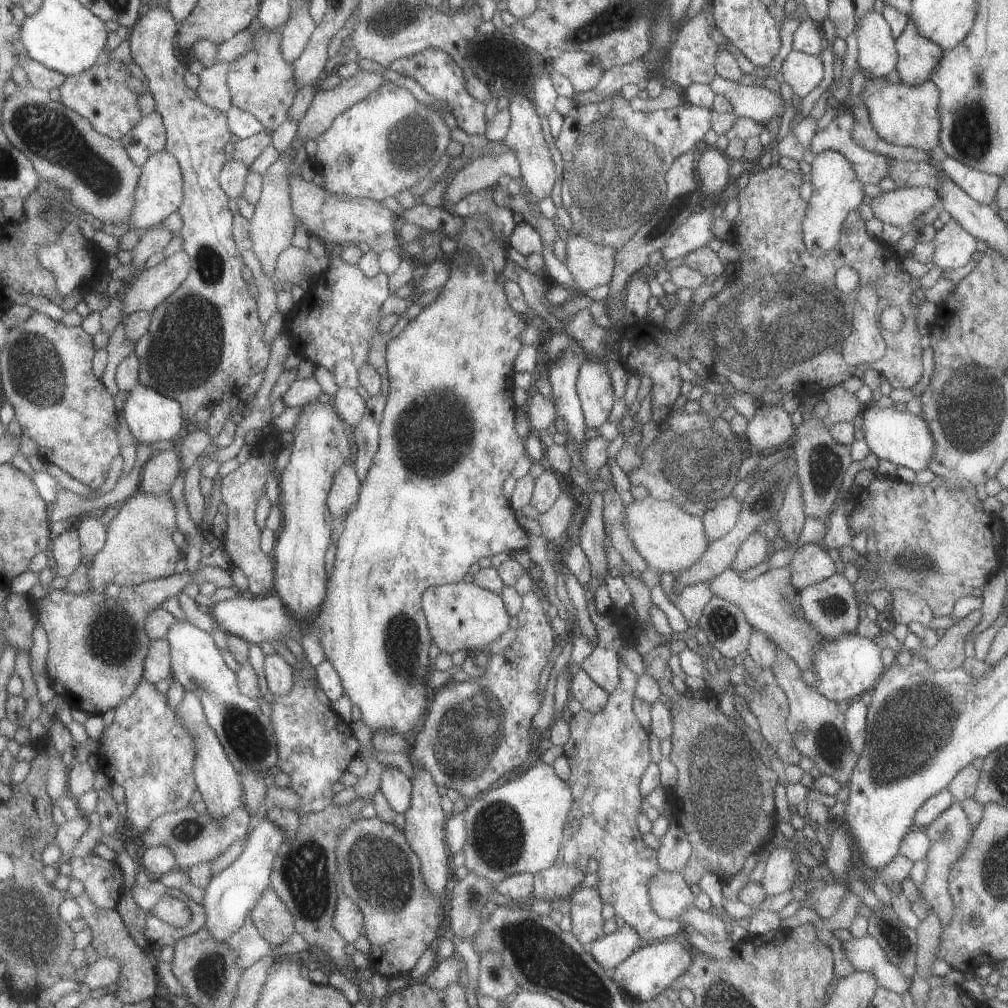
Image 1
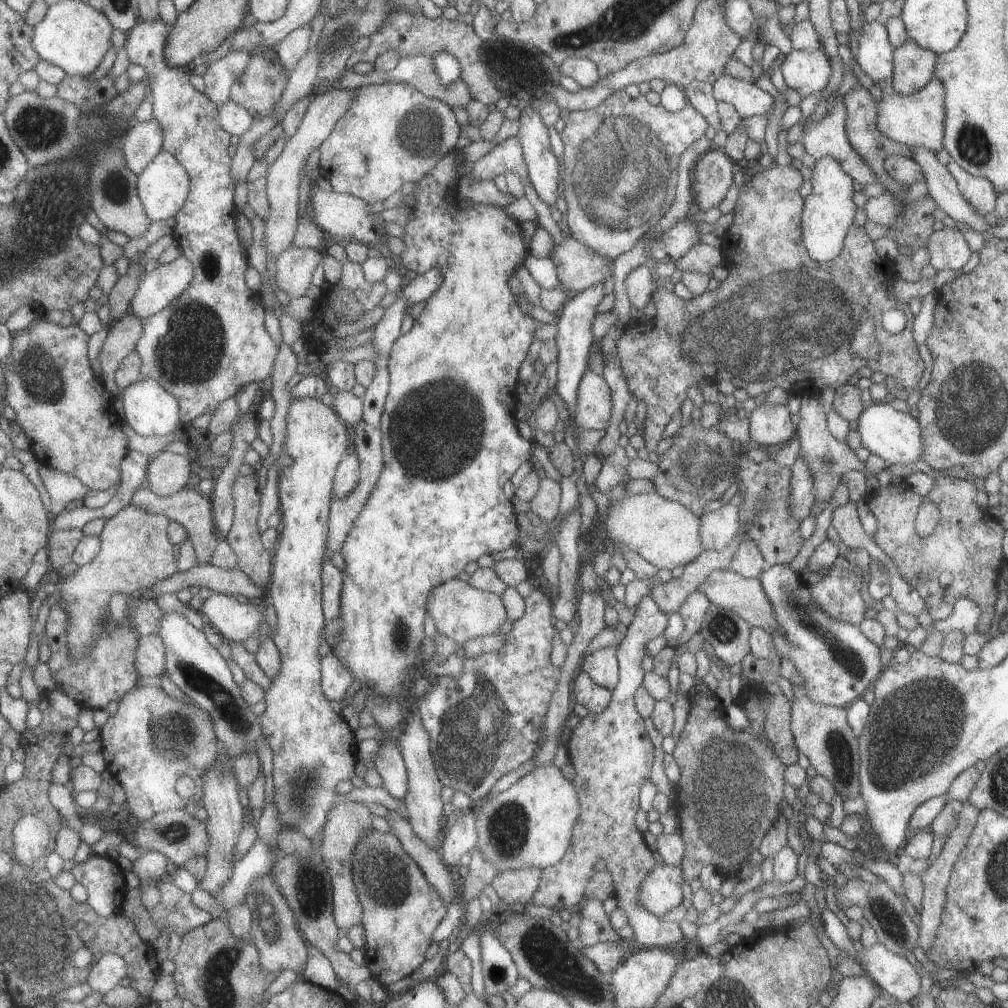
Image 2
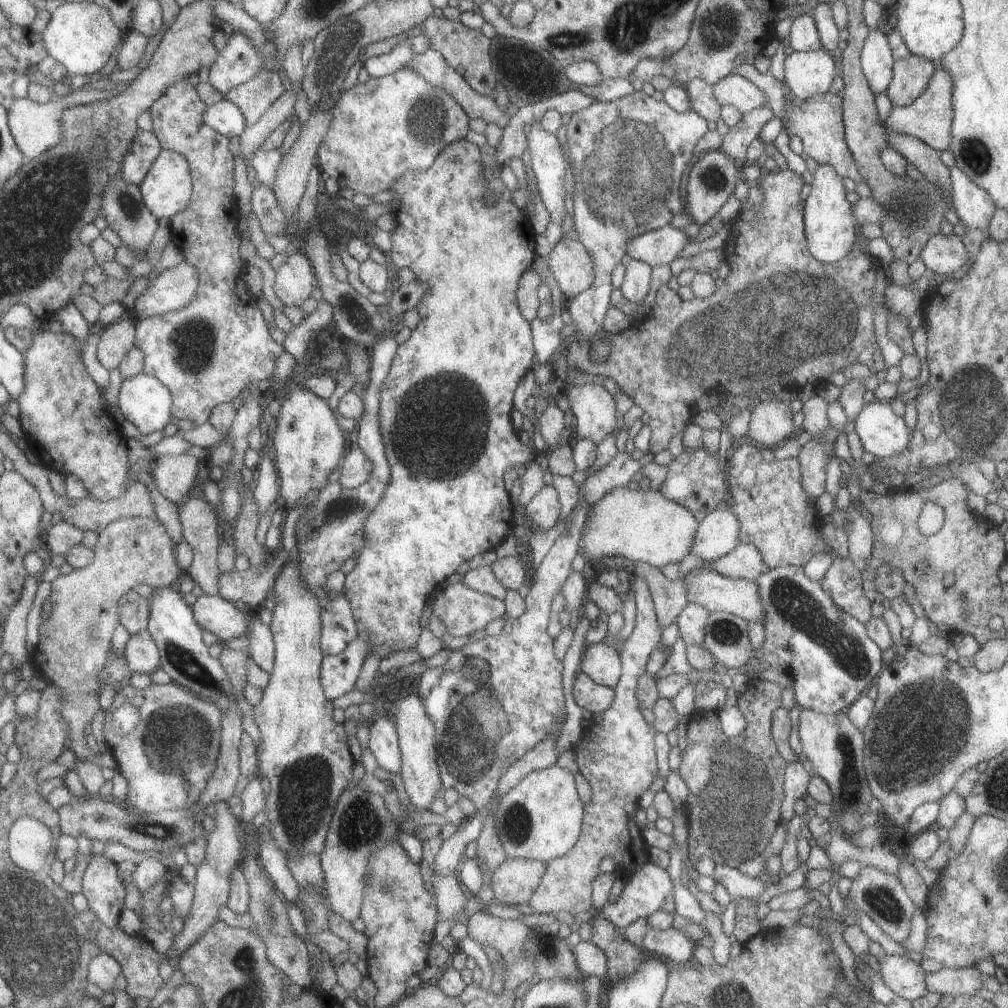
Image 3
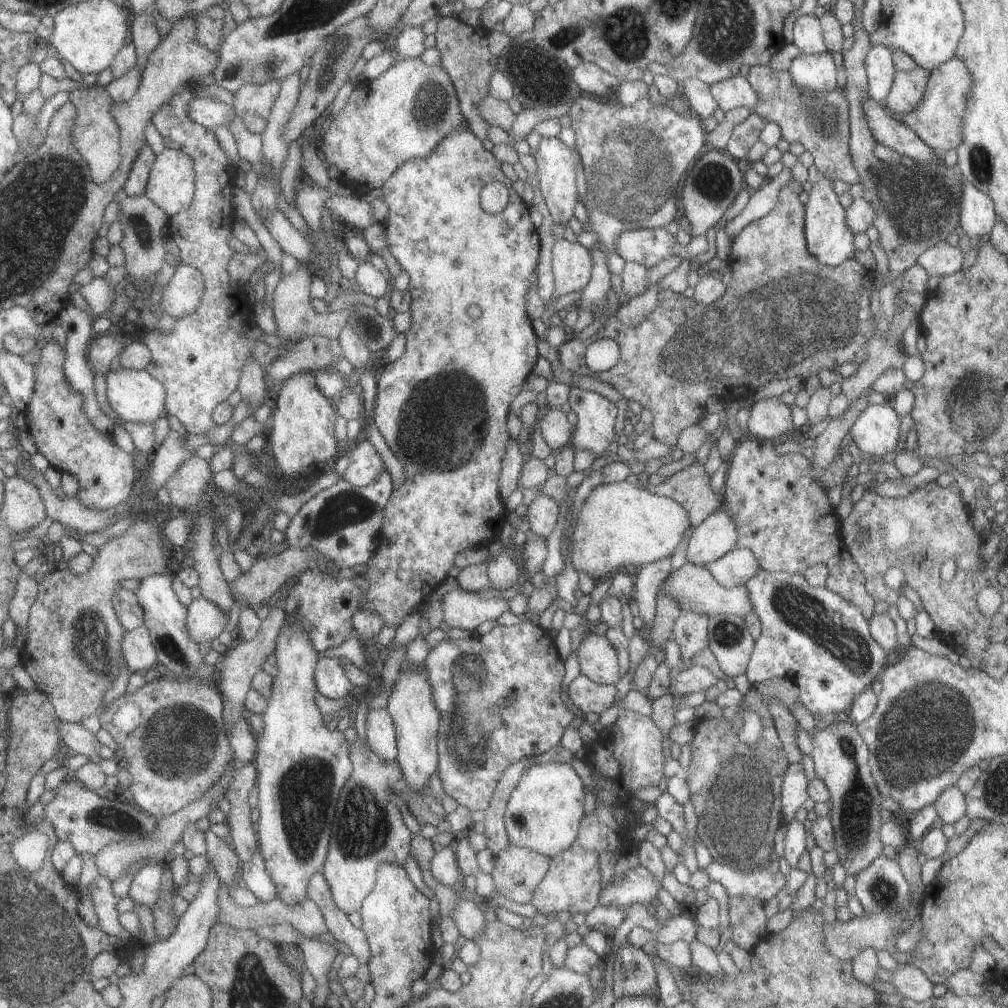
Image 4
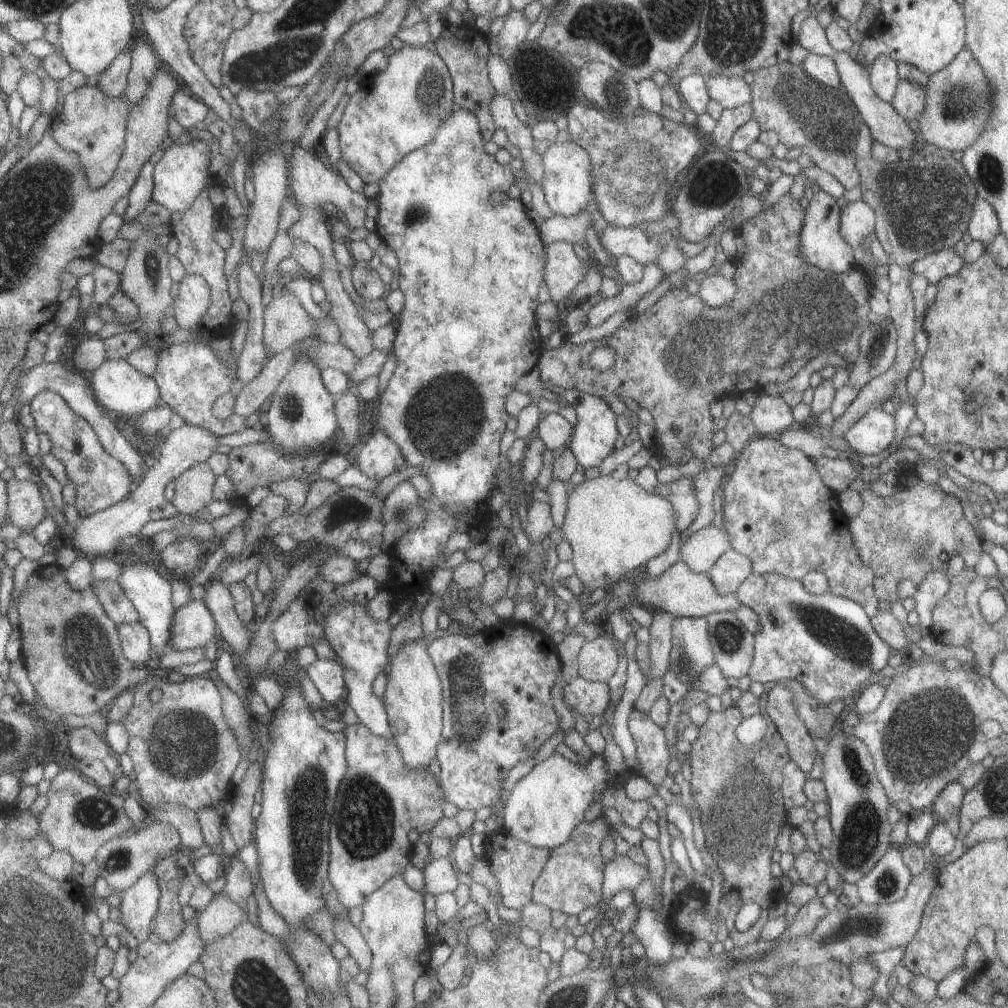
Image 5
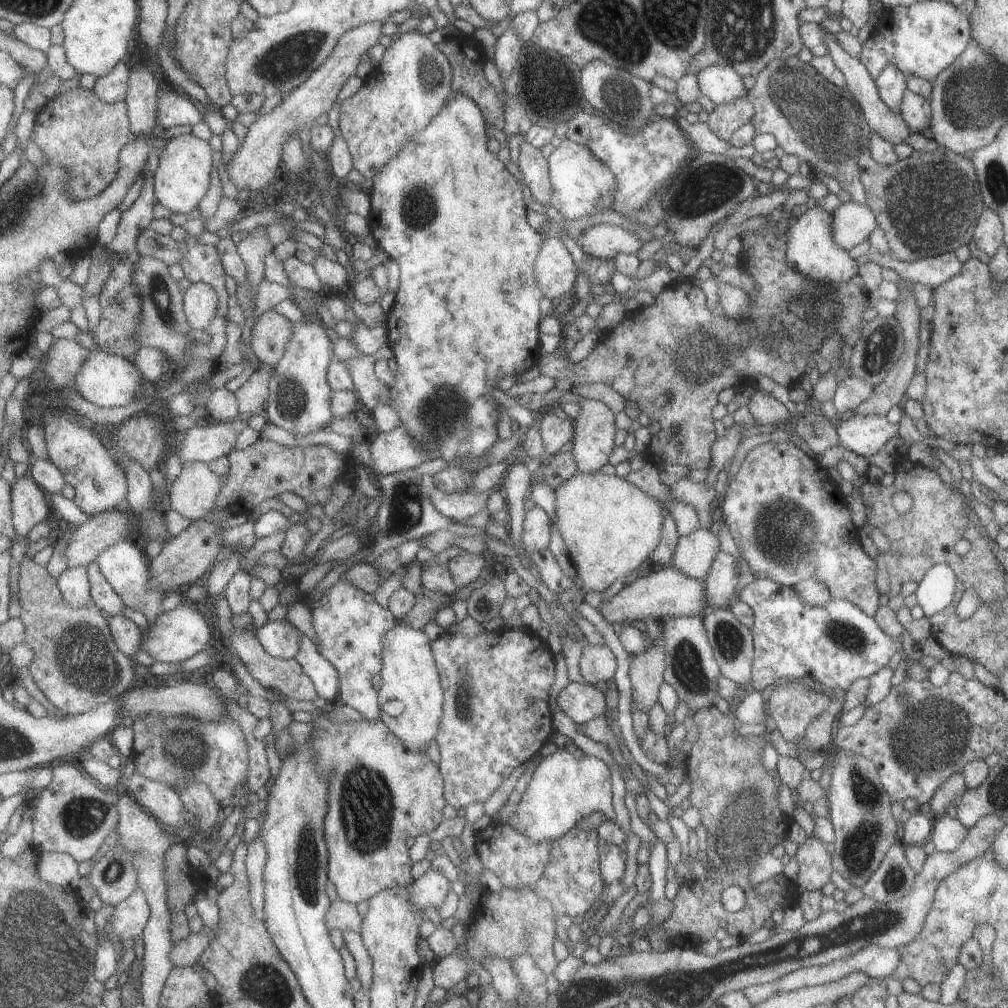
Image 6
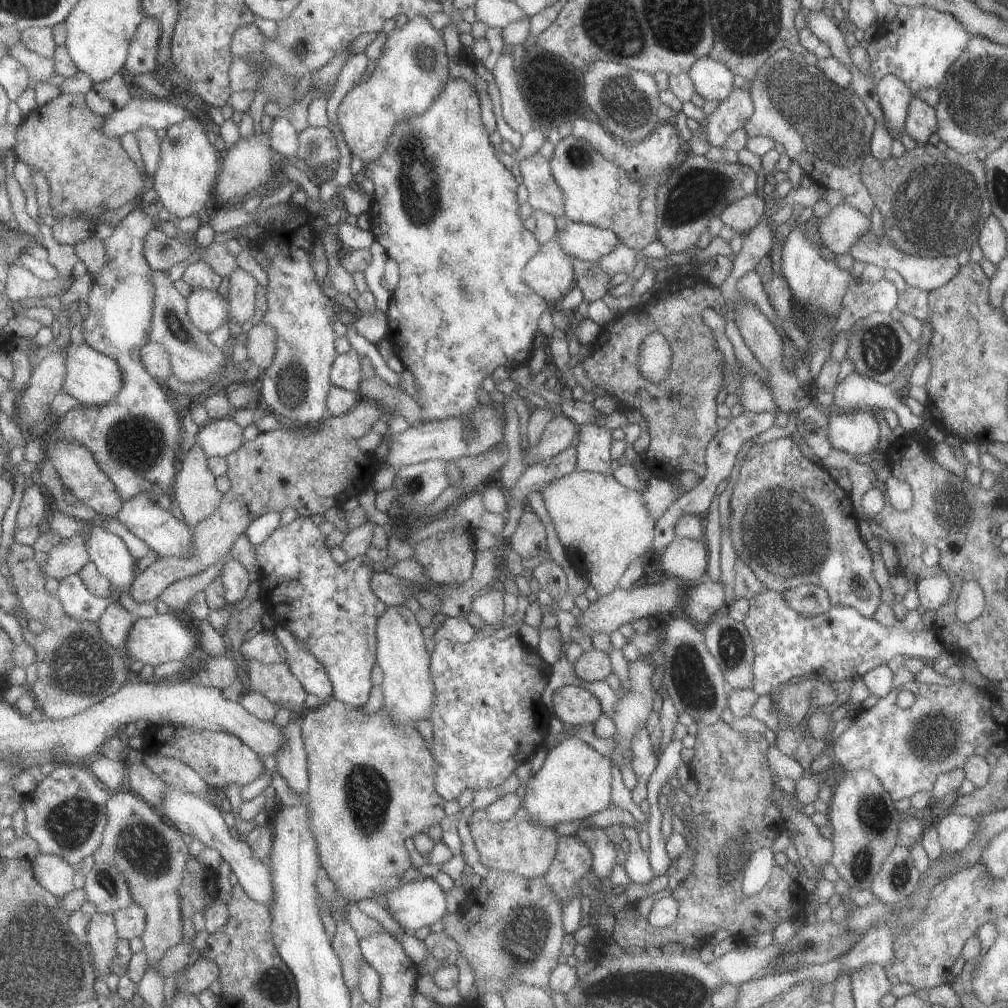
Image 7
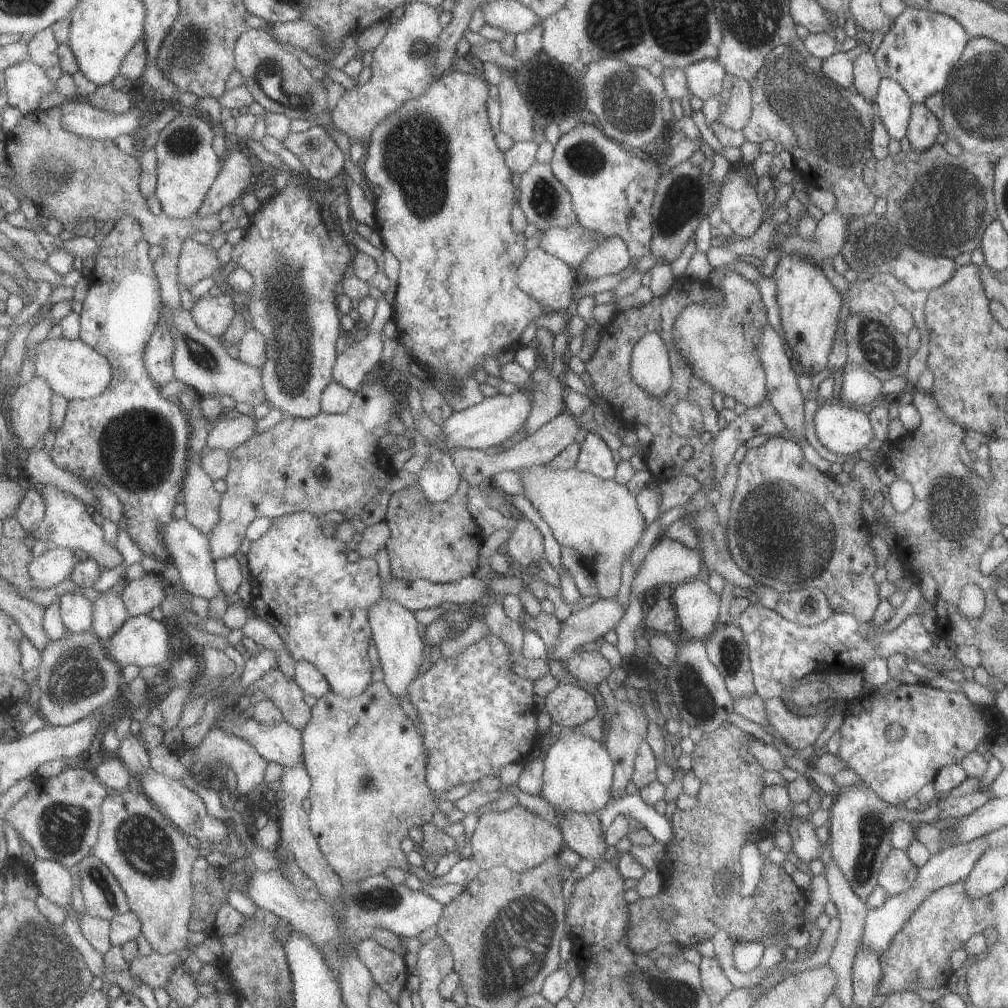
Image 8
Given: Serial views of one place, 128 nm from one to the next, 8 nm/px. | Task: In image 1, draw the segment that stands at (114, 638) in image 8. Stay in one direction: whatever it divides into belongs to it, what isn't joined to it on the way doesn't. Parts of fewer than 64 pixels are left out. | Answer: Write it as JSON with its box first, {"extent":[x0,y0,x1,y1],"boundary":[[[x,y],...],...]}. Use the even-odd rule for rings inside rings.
{"extent":[210,215,527,738],"boundary":[[[475,215],[465,219],[463,230],[456,234],[455,241],[459,252],[454,255],[446,255],[443,252],[441,242],[443,242],[444,236],[441,233],[421,229],[421,235],[417,239],[417,242],[421,243],[422,246],[418,262],[427,265],[437,260],[447,259],[451,267],[451,274],[448,281],[440,289],[436,299],[424,307],[402,332],[391,338],[387,345],[386,366],[390,389],[388,403],[380,424],[380,447],[375,455],[368,477],[362,485],[358,503],[349,512],[344,522],[342,533],[337,540],[336,563],[331,576],[328,578],[328,594],[322,607],[322,612],[313,621],[305,623],[304,621],[299,621],[288,611],[286,604],[279,595],[272,594],[255,597],[246,593],[242,593],[239,597],[219,601],[210,609],[214,620],[224,631],[226,630],[230,635],[244,638],[250,643],[257,645],[263,640],[266,642],[273,639],[280,641],[279,638],[281,636],[289,636],[296,642],[300,642],[300,638],[304,634],[319,630],[319,640],[325,650],[325,658],[330,660],[330,663],[339,673],[345,687],[345,695],[351,700],[353,705],[360,709],[361,720],[366,722],[373,732],[386,731],[390,734],[399,732],[404,738],[407,736],[407,732],[415,730],[421,724],[421,718],[428,711],[425,690],[427,690],[427,682],[429,681],[429,667],[433,660],[429,656],[429,648],[431,648],[431,642],[433,642],[434,638],[431,638],[430,624],[428,623],[426,612],[423,610],[423,593],[435,585],[461,582],[465,578],[465,574],[469,572],[469,568],[475,562],[479,562],[479,559],[484,556],[490,557],[494,554],[499,554],[499,552],[510,553],[517,552],[517,550],[526,550],[525,546],[527,546],[527,534],[523,532],[521,526],[517,526],[517,522],[513,518],[513,512],[509,508],[510,504],[507,504],[507,500],[501,496],[503,480],[509,476],[515,460],[519,456],[523,456],[523,452],[525,452],[523,450],[523,440],[513,430],[515,414],[513,414],[513,400],[511,400],[511,372],[513,372],[511,370],[511,362],[513,362],[515,354],[521,350],[519,334],[525,328],[525,322],[523,322],[520,314],[515,314],[509,306],[505,306],[507,298],[503,294],[501,284],[495,280],[497,274],[495,274],[495,270],[489,270],[489,268],[503,268],[505,266],[507,262],[505,248],[508,245],[492,231],[490,222],[483,215]],[[466,255],[475,257],[477,264],[469,261]]]}

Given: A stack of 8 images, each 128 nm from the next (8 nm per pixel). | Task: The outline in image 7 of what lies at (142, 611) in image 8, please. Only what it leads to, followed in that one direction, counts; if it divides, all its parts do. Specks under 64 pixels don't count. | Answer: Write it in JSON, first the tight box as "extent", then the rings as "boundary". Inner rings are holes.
{"extent":[131,399,386,602],"boundary":[[[361,399],[356,408],[351,412],[342,416],[327,416],[327,418],[318,424],[320,427],[313,434],[298,434],[291,432],[287,427],[277,428],[272,432],[256,433],[256,437],[245,442],[242,448],[233,452],[228,457],[228,479],[231,482],[230,489],[224,494],[221,509],[216,515],[206,523],[200,526],[191,527],[193,530],[193,550],[189,554],[189,558],[179,558],[179,556],[162,556],[158,555],[145,571],[138,574],[133,586],[131,586],[131,594],[135,602],[151,602],[158,601],[159,596],[167,590],[169,586],[184,580],[191,576],[197,576],[219,562],[223,556],[230,554],[233,544],[245,535],[253,521],[255,521],[265,510],[265,506],[270,505],[271,511],[283,512],[288,506],[296,509],[300,516],[310,517],[315,514],[325,514],[331,508],[341,509],[345,502],[351,497],[357,497],[367,489],[373,474],[383,466],[383,460],[376,458],[373,453],[366,453],[357,446],[357,442],[372,432],[377,420],[383,418],[386,414],[382,408],[379,408],[375,402]]]}

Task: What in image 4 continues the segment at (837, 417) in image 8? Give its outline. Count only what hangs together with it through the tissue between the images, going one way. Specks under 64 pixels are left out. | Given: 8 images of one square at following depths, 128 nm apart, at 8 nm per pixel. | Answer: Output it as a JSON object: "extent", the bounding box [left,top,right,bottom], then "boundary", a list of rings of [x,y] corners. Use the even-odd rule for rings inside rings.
{"extent":[848,404,899,459],"boundary":[[[887,404],[885,405],[867,405],[856,416],[856,419],[851,424],[848,430],[849,436],[853,444],[861,450],[862,454],[866,457],[872,455],[874,459],[879,459],[887,453],[895,452],[895,444],[897,444],[897,436],[899,436],[899,417],[895,411]]]}

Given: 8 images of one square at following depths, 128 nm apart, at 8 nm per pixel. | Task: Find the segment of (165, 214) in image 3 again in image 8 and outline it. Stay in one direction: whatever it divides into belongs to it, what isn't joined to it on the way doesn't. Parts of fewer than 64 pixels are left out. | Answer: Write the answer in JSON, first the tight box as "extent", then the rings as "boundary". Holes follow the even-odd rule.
{"extent":[153,111,222,219],"boundary":[[[184,111],[159,132],[153,146],[158,158],[158,187],[155,196],[167,216],[174,219],[188,219],[197,214],[205,202],[209,190],[218,179],[217,176],[222,174],[221,158],[213,150],[213,138],[215,138],[215,130],[203,118],[186,115]]]}

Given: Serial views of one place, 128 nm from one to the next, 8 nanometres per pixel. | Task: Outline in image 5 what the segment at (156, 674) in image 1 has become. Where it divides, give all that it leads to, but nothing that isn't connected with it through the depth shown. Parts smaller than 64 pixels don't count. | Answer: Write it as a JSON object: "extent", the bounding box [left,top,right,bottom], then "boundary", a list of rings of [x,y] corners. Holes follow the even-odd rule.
{"extent":[119,620,153,666],"boundary":[[[139,620],[119,625],[123,654],[137,666],[151,666],[153,652],[149,629]]]}

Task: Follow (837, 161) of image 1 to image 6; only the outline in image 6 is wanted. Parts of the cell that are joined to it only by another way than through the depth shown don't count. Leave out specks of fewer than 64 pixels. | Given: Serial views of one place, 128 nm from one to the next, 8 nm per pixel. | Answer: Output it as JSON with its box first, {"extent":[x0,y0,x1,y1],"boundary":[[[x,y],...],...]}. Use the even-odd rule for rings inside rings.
{"extent":[785,202,858,284],"boundary":[[[816,202],[815,206],[809,208],[797,216],[793,224],[787,230],[787,240],[785,240],[785,263],[791,270],[803,274],[805,278],[811,278],[816,283],[829,282],[829,284],[845,284],[849,278],[855,279],[858,272],[855,260],[849,256],[847,250],[839,248],[833,242],[831,236],[831,224],[833,214],[829,210],[821,208]]]}

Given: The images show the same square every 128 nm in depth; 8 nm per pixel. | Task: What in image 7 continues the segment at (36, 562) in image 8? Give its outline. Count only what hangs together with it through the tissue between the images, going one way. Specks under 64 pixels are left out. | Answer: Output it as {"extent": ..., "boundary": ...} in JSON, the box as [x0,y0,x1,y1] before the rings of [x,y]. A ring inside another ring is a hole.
{"extent":[41,534,90,581],"boundary":[[[83,534],[68,537],[67,540],[54,540],[48,548],[49,560],[41,565],[45,578],[57,581],[78,574],[90,563],[89,546]]]}

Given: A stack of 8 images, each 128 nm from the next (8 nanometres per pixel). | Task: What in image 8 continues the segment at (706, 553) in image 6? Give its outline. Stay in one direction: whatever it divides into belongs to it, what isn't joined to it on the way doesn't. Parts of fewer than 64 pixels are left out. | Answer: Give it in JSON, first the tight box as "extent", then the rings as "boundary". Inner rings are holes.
{"extent":[630,536,701,595],"boundary":[[[663,536],[653,542],[636,568],[630,584],[630,593],[637,595],[655,590],[662,584],[681,584],[694,580],[701,570],[699,548],[690,549],[680,542]]]}

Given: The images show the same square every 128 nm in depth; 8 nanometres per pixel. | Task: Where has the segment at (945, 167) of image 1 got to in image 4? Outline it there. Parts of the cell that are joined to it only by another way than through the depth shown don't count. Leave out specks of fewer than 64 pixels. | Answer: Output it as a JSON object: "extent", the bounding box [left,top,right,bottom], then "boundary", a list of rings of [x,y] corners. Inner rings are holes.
{"extent":[958,177,997,239],"boundary":[[[962,177],[961,182],[963,188],[958,203],[958,224],[969,238],[985,239],[997,219],[993,203],[986,194],[979,192]]]}

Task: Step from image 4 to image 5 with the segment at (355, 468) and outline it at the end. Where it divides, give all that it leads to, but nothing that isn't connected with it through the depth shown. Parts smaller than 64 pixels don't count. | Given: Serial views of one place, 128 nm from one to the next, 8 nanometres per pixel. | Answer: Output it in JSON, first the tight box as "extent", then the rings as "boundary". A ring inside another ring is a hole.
{"extent":[354,429,407,482],"boundary":[[[381,429],[361,444],[356,453],[354,465],[377,482],[407,466],[402,448]]]}

